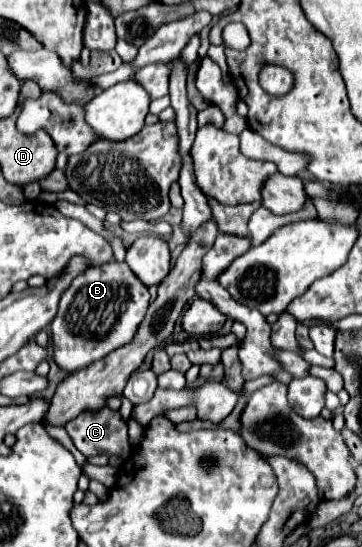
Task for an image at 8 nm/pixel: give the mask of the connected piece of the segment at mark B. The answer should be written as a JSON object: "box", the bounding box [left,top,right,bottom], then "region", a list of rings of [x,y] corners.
{"box":[50,260,148,372],"region":[[[114,260],[108,266],[88,268],[84,274],[78,274],[62,292],[58,312],[50,324],[56,364],[66,372],[76,372],[128,344],[134,338],[148,304],[148,288],[140,286],[140,280],[124,262]]]}

